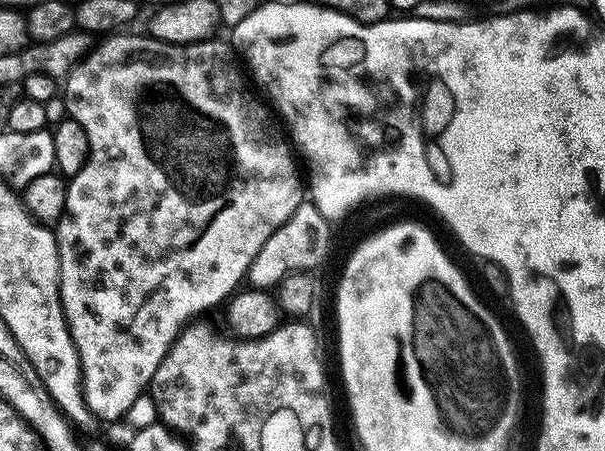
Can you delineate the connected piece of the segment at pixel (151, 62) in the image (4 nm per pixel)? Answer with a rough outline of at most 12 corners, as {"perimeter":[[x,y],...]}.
{"perimeter":[[104,36],[53,229],[92,418],[305,200],[226,40]]}

